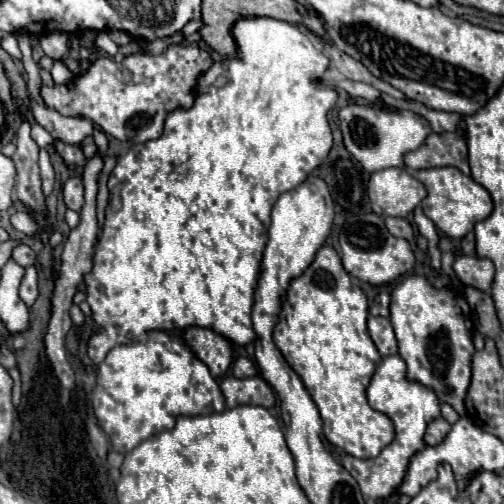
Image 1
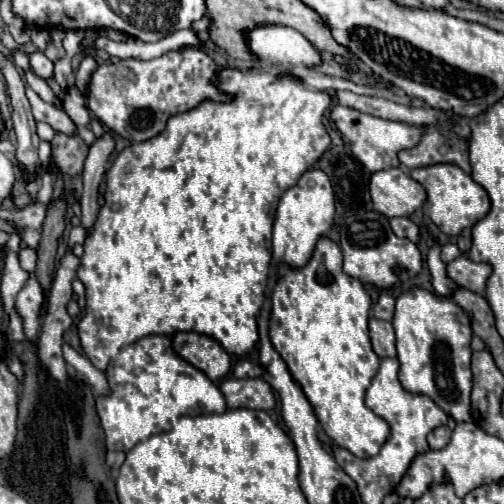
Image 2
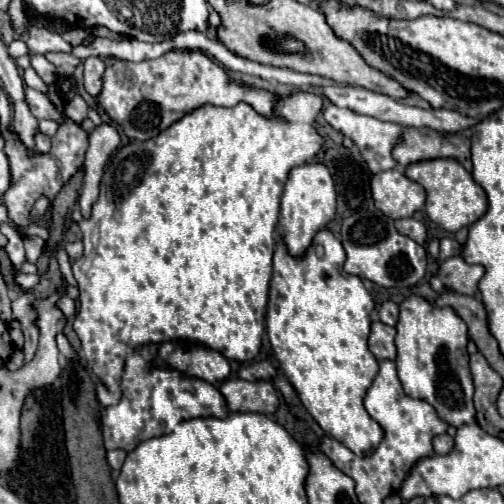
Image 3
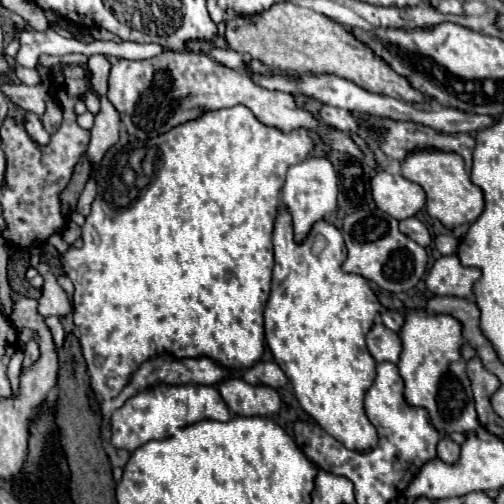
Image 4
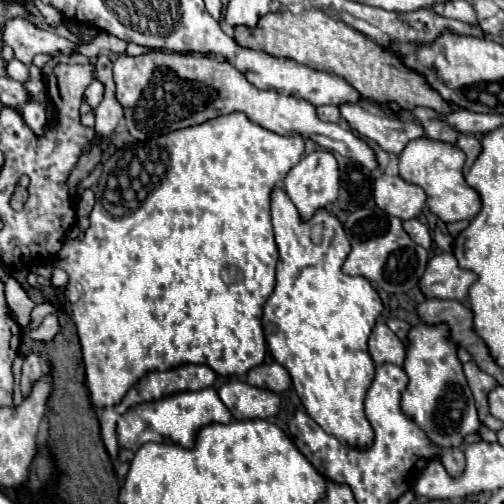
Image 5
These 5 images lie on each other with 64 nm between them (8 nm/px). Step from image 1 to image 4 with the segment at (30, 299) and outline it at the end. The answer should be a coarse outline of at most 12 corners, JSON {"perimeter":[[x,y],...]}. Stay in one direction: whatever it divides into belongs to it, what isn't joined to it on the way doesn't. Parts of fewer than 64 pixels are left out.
{"perimeter":[[36,338],[24,348],[24,366],[36,360],[40,350]]}

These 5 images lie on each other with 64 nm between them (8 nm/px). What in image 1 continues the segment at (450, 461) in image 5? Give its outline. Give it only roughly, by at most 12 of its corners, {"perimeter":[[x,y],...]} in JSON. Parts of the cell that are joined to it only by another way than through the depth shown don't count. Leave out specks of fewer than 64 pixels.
{"perimeter":[[434,418],[426,428],[424,442],[440,444],[448,434],[444,418]]}

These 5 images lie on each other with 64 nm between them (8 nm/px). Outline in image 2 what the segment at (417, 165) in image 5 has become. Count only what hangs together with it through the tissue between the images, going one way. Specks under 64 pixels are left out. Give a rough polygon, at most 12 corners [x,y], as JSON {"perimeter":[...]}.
{"perimeter":[[454,164],[414,168],[424,214],[448,236],[490,212],[488,192]]}

